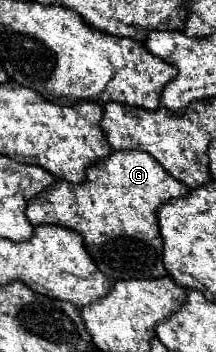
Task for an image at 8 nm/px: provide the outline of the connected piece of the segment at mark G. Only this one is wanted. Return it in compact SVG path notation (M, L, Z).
M121 150L113 152L109 158L99 160L95 166L91 166L87 180L83 184L67 184L65 180L57 180L47 192L35 196L29 202L27 218L33 226L57 224L79 232L97 268L111 280L133 280L133 278L155 280L167 274L163 266L163 240L159 236L157 210L161 204L187 194L189 186L181 184L171 174L167 174L165 168L161 168L161 164L153 156L139 150Z

